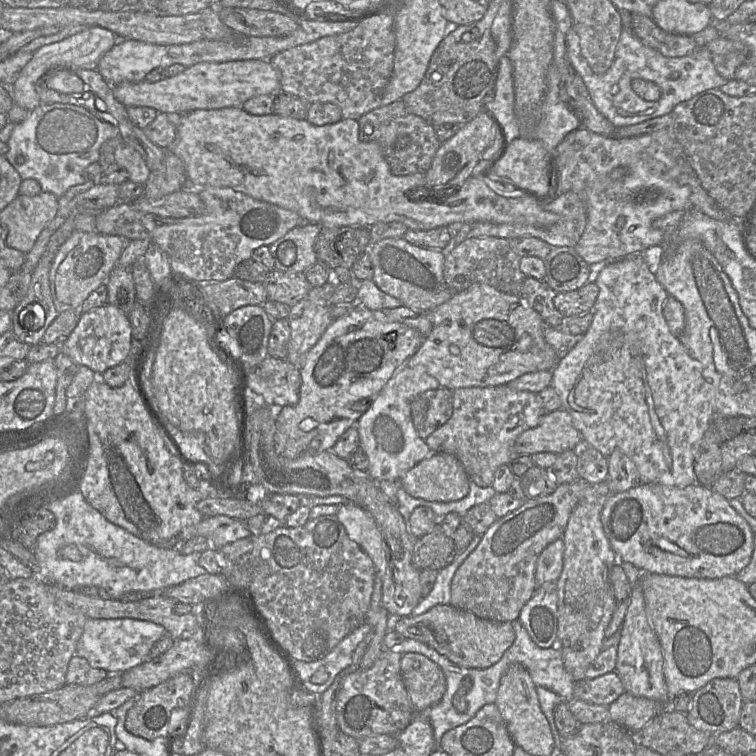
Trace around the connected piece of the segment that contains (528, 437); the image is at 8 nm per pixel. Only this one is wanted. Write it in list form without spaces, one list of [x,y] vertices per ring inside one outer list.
[[[561,408],[546,413],[536,427],[522,432],[514,443],[513,454],[552,452],[559,455],[567,450],[579,450],[582,446],[582,436],[574,427],[571,415]]]

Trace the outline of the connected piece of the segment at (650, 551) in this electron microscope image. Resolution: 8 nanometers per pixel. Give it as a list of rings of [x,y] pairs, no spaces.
[[[639,483],[627,491],[609,496],[602,505],[600,517],[618,559],[633,564],[643,573],[719,579],[735,576],[749,564],[753,554],[754,533],[747,521],[733,509],[727,498],[698,483],[683,488]]]

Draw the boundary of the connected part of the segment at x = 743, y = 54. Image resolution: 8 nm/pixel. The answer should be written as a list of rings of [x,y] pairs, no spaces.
[[[721,34],[708,44],[708,50],[716,71],[728,81],[735,79],[736,70],[749,57],[749,49],[744,43]]]

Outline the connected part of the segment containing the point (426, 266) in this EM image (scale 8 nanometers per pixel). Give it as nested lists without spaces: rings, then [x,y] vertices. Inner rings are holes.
[[[403,237],[385,238],[378,242],[375,242],[375,243],[371,243],[371,238],[370,238],[370,245],[368,247],[368,255],[372,261],[373,269],[374,269],[373,281],[380,288],[381,291],[400,300],[403,306],[408,307],[415,312],[429,312],[429,311],[435,309],[436,307],[438,307],[439,305],[448,301],[453,295],[451,290],[448,288],[448,286],[444,280],[444,275],[443,275],[444,263],[445,263],[445,253],[446,253],[445,251],[427,249],[427,248],[423,248],[423,247],[411,244],[411,243],[407,242]]]

